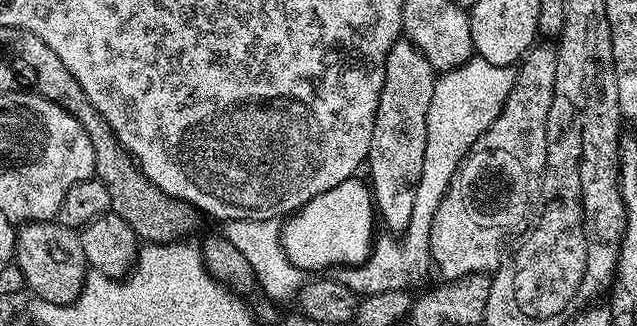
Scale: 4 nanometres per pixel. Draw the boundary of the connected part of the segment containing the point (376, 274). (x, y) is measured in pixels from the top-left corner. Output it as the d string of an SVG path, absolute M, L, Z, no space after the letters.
M473 57L468 60L467 63L463 63L461 67L456 67L452 71L445 71L443 74L439 76L436 80L436 84L434 85L434 97L430 97L430 113L426 113L426 153L424 154L424 164L422 165L422 181L418 185L418 193L414 197L414 213L410 217L410 227L407 227L405 231L402 232L402 238L397 237L392 233L384 233L384 236L379 236L378 241L373 242L372 245L372 253L366 262L363 265L355 268L354 275L356 275L357 279L362 283L373 283L373 288L376 289L384 289L389 285L396 286L397 288L404 289L409 285L407 283L412 283L416 279L416 267L424 267L429 266L430 257L428 254L428 227L431 226L434 221L434 213L438 209L438 205L442 201L442 197L446 193L446 189L450 185L450 177L454 177L454 173L456 172L456 166L461 163L466 156L468 155L468 151L474 145L474 141L478 141L478 137L482 137L482 133L486 133L486 129L490 129L490 125L494 121L494 117L498 117L498 113L502 109L502 105L506 101L506 97L510 97L510 89L514 85L514 81L516 80L516 67L503 67L502 65L490 65L490 61L486 61L485 59L479 57Z

